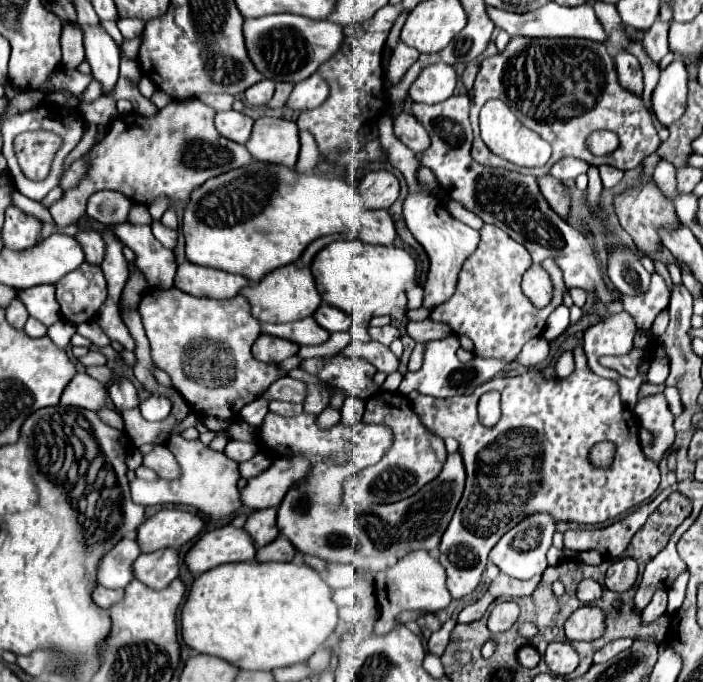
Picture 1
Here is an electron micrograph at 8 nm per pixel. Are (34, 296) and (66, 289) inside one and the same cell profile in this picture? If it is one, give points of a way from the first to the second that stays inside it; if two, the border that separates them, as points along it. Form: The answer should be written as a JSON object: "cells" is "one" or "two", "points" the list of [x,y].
{"cells":"two","points":[[54,284],[54,286],[56,287],[56,298],[60,305],[60,314],[62,314],[63,319]]}

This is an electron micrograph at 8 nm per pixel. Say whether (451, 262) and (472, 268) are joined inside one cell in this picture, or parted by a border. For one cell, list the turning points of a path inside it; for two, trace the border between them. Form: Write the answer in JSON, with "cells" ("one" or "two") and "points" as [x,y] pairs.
{"cells":"two","points":[[431,311],[441,303],[448,301],[453,296],[453,293],[455,293],[458,274],[462,269],[462,264],[479,246],[480,231]]}

